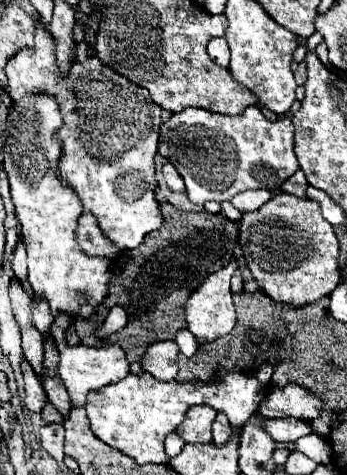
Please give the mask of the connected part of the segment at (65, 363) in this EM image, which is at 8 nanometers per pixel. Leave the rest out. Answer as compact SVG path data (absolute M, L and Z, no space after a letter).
M58 313L58 317L54 317L54 321L52 321L52 335L56 339L60 356L58 373L64 381L64 385L66 385L72 407L80 407L80 405L84 405L88 391L92 391L96 387L106 387L110 383L116 383L116 381L124 379L128 375L128 361L126 361L124 351L120 347L114 347L114 345L98 347L98 349L96 347L86 347L86 345L70 347L66 342L66 326L69 320L68 315Z

